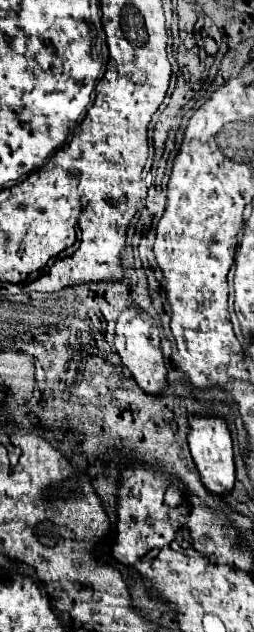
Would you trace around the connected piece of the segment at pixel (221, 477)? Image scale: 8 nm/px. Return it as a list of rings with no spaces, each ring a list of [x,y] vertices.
[[[192,417],[192,431],[188,435],[188,443],[190,443],[190,453],[192,453],[192,459],[198,467],[198,473],[200,473],[204,487],[214,495],[230,493],[234,487],[236,475],[234,475],[234,457],[232,457],[232,447],[228,443],[226,423],[222,419]]]

